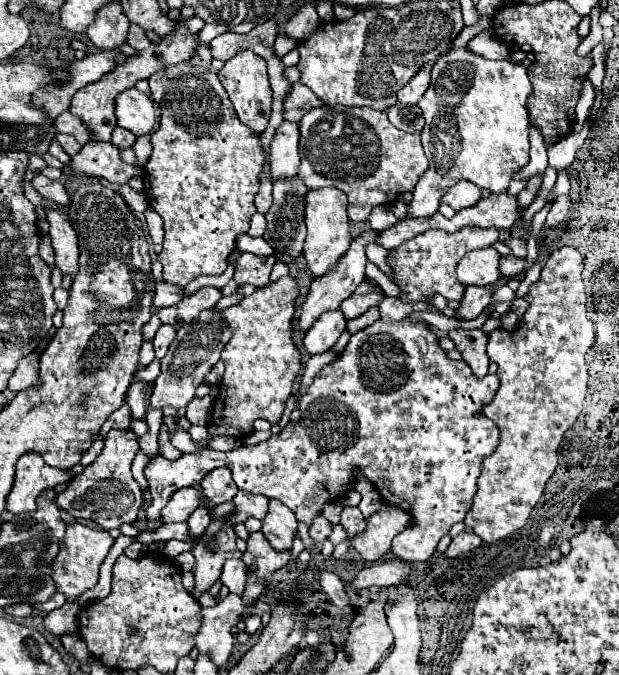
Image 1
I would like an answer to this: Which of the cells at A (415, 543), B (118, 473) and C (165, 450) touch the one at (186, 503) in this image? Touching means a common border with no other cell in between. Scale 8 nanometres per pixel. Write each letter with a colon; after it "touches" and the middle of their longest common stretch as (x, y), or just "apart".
A: touches (171, 496)
B: apart
C: apart

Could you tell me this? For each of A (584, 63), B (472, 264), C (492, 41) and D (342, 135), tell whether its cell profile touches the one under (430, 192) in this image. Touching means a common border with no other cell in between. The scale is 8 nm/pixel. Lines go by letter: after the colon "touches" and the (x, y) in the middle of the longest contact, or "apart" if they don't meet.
A: touches (529, 95)
B: apart
C: touches (484, 56)
D: touches (427, 161)

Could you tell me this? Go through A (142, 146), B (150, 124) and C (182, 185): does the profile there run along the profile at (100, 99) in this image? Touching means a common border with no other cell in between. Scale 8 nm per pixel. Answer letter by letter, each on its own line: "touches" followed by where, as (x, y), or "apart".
A: apart
B: touches (114, 103)
C: touches (167, 67)

